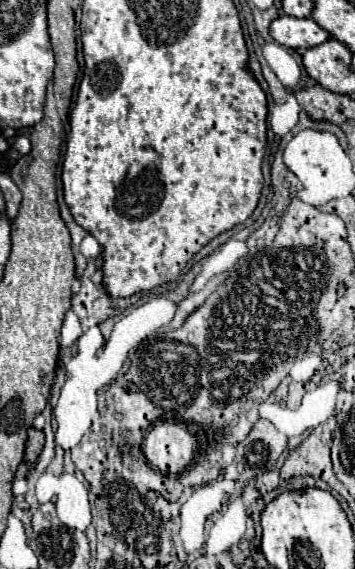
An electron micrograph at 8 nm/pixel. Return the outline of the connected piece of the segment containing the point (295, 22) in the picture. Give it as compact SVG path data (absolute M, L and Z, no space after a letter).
M280 16L270 26L270 36L292 50L306 50L320 46L330 38L330 34L320 28L312 18L294 18L294 16Z

